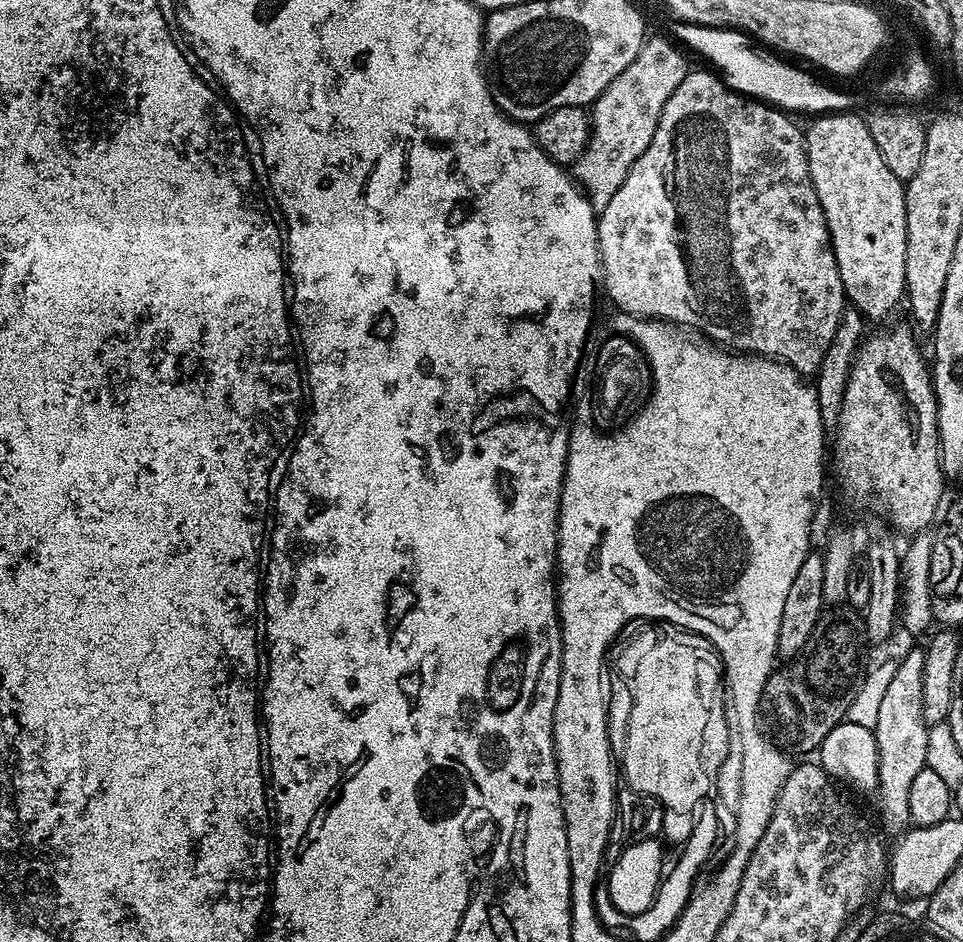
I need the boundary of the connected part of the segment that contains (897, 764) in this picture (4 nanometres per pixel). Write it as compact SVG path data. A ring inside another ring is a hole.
M912 648L901 659L899 658L894 670L894 678L890 678L890 686L887 687L885 694L882 696L882 702L879 703L878 722L875 726L876 745L878 746L878 782L876 783L876 792L880 796L880 820L889 828L890 831L900 834L909 827L910 824L910 785L913 784L914 778L926 767L927 762L927 736L929 725L925 724L922 716L922 666L924 665L924 648Z

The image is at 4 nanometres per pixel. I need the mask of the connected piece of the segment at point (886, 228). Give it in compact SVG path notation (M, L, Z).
M837 111L835 114L820 114L816 120L804 132L804 146L808 149L808 165L810 166L810 178L814 182L814 190L818 194L818 202L824 211L824 217L828 223L828 233L832 239L832 249L834 258L838 266L838 274L842 278L842 286L847 303L856 308L861 313L865 321L880 320L883 316L888 316L896 308L896 303L903 301L906 296L906 206L904 205L905 185L886 167L886 162L882 154L878 154L878 146L874 146L874 138L870 134L867 123L863 119L859 120L859 115L851 111Z

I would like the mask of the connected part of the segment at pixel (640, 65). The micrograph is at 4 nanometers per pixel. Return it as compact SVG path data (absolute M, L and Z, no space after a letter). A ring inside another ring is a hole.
M660 36L645 39L638 58L634 58L634 62L630 62L630 66L626 66L626 70L622 70L622 74L618 74L618 78L614 78L614 82L610 82L610 86L606 86L590 105L592 133L586 150L574 165L574 176L597 210L604 208L606 202L614 198L618 186L626 182L630 166L634 166L634 162L642 158L646 146L650 146L670 94L674 94L688 77L690 65L684 61L680 48L668 40Z

